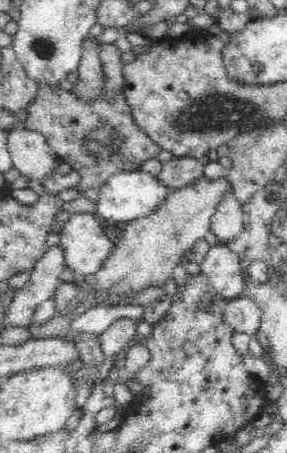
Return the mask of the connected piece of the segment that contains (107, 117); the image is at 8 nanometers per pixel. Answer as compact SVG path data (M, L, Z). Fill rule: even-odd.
M113 43L96 44L101 53L104 74L104 93L103 97L98 99L78 98L78 95L68 93L64 89L50 88L42 86L37 92L35 101L28 106L27 118L25 119L23 129L39 131L46 139L52 150L59 156L62 163L72 166L72 170L81 174L81 180L76 187L80 196L87 197L95 204L97 203L98 193L106 180L114 174L120 172L132 172L139 170L148 160L157 158L161 148L146 135L134 123L134 116L130 113L130 106L123 94L123 67L122 53Z

